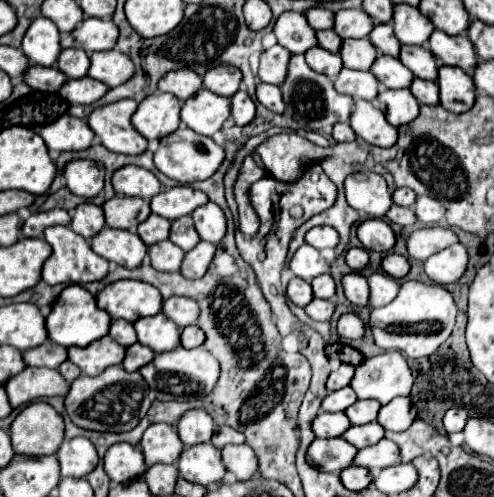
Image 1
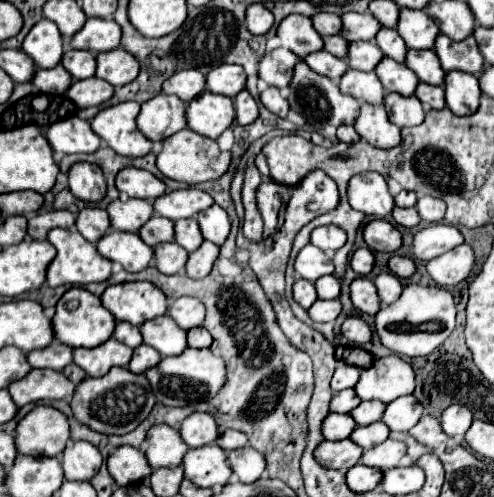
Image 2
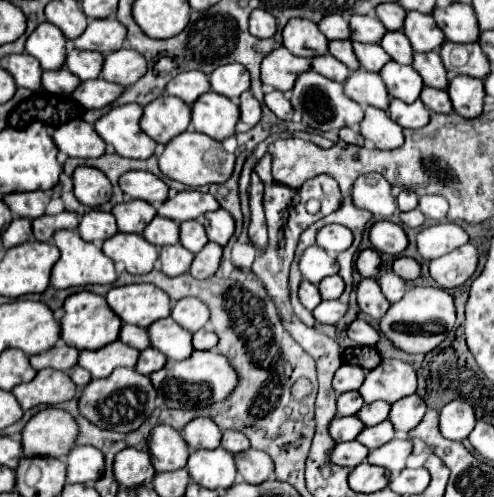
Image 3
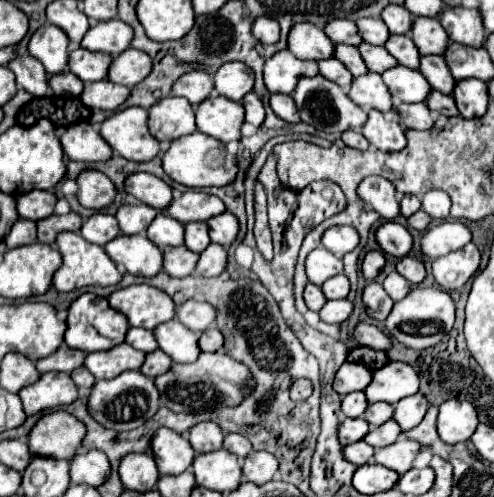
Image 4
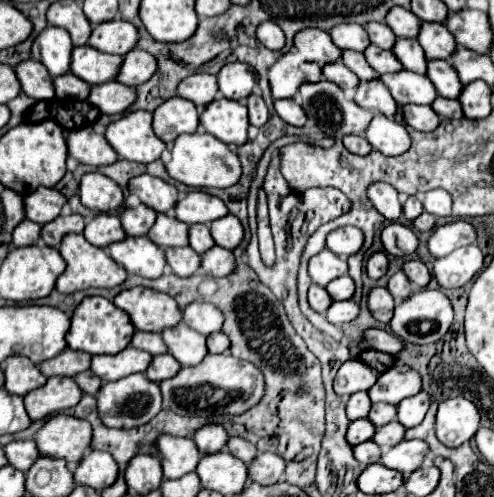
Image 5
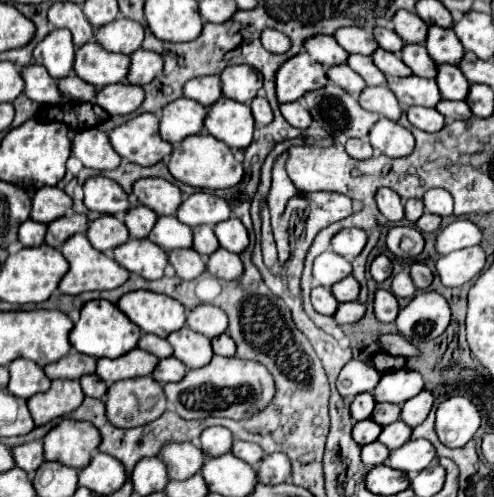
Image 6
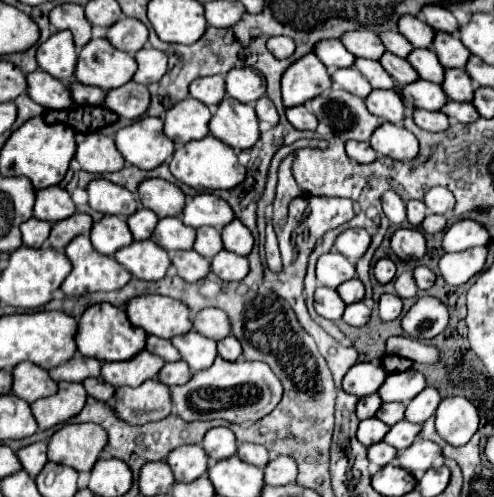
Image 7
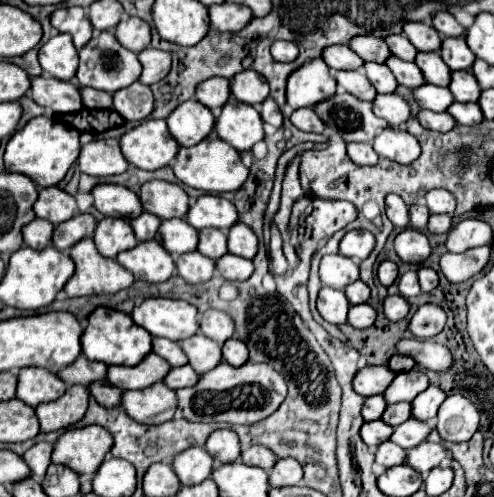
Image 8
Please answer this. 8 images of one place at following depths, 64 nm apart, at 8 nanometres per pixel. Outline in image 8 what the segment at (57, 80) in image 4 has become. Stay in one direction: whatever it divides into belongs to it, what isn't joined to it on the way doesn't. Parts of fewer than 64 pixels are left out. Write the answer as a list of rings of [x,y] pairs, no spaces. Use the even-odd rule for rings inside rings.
[[[80,88],[80,96],[86,108],[110,108],[112,106],[112,94],[96,90],[96,88]]]

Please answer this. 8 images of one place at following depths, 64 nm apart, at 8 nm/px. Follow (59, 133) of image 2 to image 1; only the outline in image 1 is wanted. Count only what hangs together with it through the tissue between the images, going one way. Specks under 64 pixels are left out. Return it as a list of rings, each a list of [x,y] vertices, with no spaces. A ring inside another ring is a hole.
[[[62,114],[54,122],[38,128],[38,134],[46,142],[48,150],[84,150],[92,146],[94,132],[88,128],[86,120],[72,114]]]

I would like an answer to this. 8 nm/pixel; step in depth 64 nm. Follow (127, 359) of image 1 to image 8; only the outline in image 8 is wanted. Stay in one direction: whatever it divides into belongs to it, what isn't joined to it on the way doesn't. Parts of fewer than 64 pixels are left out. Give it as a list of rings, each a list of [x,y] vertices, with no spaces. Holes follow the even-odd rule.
[[[184,364],[178,368],[170,368],[170,372],[164,378],[164,384],[172,390],[178,390],[184,386],[192,386],[196,380],[198,380],[198,374],[188,364]]]

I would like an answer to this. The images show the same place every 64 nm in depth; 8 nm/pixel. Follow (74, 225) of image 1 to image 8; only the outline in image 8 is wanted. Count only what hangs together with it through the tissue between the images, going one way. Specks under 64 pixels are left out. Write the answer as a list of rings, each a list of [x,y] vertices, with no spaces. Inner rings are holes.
[[[102,218],[94,230],[94,244],[102,256],[114,258],[122,250],[130,250],[138,244],[130,222],[124,218]]]

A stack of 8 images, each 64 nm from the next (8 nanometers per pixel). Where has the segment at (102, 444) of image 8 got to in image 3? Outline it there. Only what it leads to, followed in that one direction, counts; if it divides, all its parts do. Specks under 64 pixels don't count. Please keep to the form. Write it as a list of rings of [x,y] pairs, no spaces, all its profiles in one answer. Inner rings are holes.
[[[58,408],[36,412],[22,428],[24,456],[66,456],[76,440],[78,426],[74,418]]]

